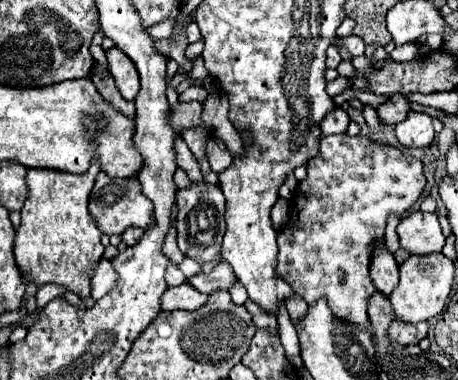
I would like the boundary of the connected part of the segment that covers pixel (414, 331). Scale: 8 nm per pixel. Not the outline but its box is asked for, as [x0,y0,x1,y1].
[388,320,428,344]

